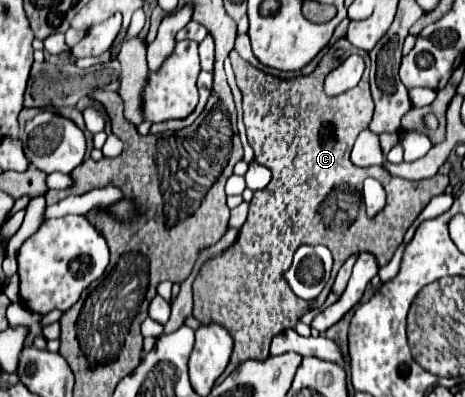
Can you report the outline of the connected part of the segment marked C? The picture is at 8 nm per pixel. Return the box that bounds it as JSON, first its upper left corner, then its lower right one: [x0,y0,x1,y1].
[193,39,449,369]

